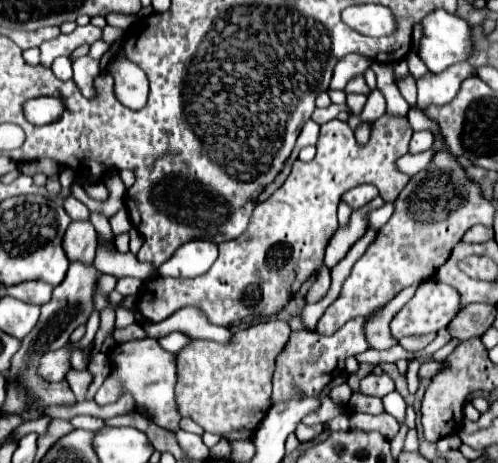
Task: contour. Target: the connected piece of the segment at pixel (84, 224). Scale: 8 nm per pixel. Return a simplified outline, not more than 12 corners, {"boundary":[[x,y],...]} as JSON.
{"boundary":[[72,221],[62,247],[70,261],[92,263],[98,233],[90,221]]}

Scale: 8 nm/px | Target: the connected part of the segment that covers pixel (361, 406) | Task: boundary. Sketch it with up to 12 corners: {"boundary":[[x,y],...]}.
{"boundary":[[352,393],[348,407],[378,415],[382,401],[370,395]]}

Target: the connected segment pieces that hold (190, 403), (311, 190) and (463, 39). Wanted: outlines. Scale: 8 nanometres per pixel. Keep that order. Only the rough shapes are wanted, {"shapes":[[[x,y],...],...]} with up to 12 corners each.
{"shapes":[[[286,321],[192,339],[176,401],[204,431],[254,433]],[[406,117],[320,127],[238,239],[198,277],[146,279],[158,323],[186,305],[232,327],[280,313],[324,263],[340,197],[410,175]],[[438,9],[422,19],[418,55],[442,73],[472,55],[472,29]]]}

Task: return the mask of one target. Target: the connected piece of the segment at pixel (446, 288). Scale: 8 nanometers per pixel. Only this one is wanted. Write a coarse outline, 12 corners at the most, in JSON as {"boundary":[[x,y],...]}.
{"boundary":[[424,281],[394,315],[396,341],[438,333],[458,315],[460,293]]}

